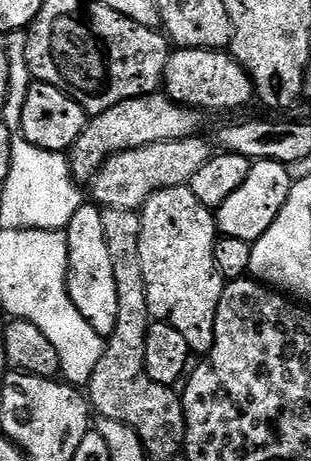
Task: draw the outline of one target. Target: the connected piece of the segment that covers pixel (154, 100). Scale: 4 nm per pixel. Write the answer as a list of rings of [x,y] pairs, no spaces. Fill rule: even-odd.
[[[163,94],[138,96],[105,110],[100,116],[91,116],[87,121],[87,129],[79,135],[77,142],[69,150],[71,176],[80,185],[90,185],[103,163],[118,152],[196,135],[200,131],[199,116],[196,109],[176,104]]]

